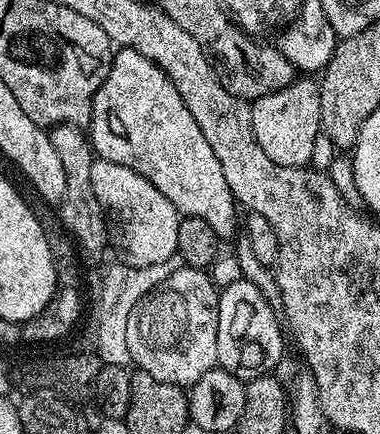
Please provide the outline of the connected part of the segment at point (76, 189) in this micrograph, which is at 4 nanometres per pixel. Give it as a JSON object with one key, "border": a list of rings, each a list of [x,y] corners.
{"border":[[[58,124],[48,132],[48,137],[50,142],[54,142],[54,150],[58,150],[58,158],[62,158],[62,170],[66,170],[66,194],[58,202],[63,229],[81,253],[84,251],[88,256],[96,256],[108,244],[110,225],[90,180],[90,168],[98,157],[92,151],[89,133],[75,124]]]}

